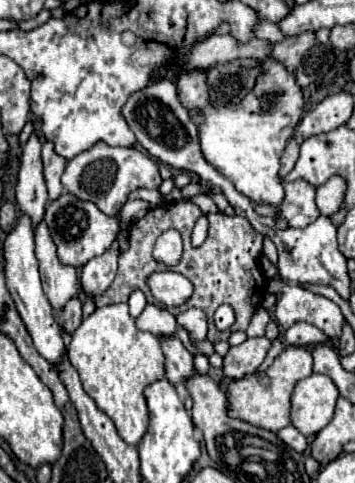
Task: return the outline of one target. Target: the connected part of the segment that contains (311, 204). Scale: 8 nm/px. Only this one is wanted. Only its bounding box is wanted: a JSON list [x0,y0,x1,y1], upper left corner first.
[281,178,319,228]

